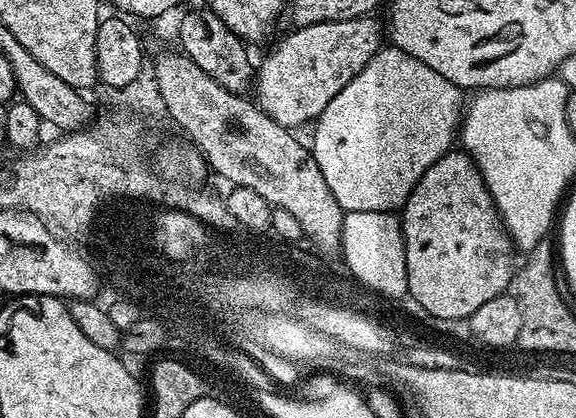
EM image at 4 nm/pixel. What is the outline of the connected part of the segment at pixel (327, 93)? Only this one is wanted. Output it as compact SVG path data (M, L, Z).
M364 16L351 22L319 22L315 26L303 26L293 28L289 33L274 46L265 61L260 61L255 72L255 95L256 103L268 114L272 120L279 122L279 126L290 130L297 130L300 124L316 121L323 114L327 102L351 82L371 62L371 58L383 46L383 24L373 16Z

